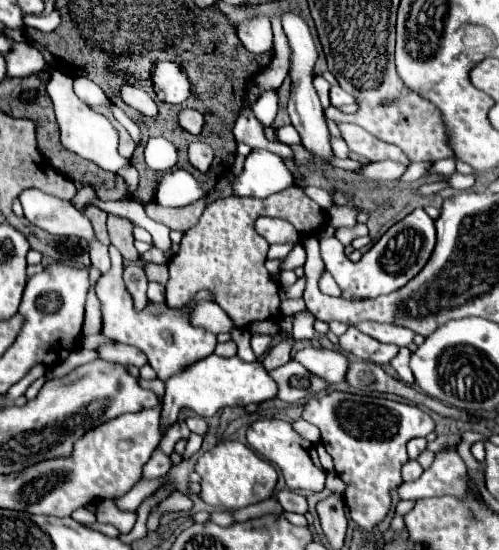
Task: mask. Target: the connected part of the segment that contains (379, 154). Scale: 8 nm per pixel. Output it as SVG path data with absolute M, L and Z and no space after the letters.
M344 123L344 125L338 125L338 129L342 131L342 137L348 143L350 151L354 151L354 153L358 153L370 161L392 159L392 161L408 165L408 159L404 157L404 153L396 145L388 145L388 143L376 139L374 135L366 133L362 127Z

